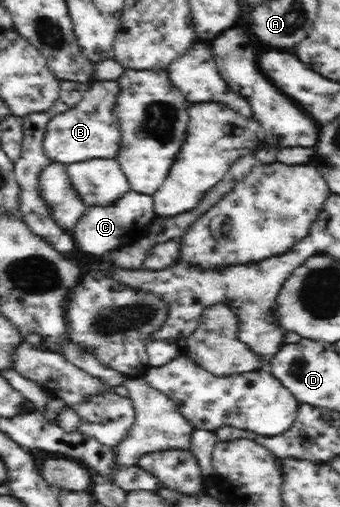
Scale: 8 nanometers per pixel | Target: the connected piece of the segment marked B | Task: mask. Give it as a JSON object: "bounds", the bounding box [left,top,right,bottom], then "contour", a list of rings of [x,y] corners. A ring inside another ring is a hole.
{"bounds":[43,79,122,164],"contour":[[[94,79],[84,91],[84,97],[76,105],[76,109],[54,115],[50,123],[47,123],[43,143],[44,152],[51,161],[77,164],[88,159],[114,159],[120,151],[120,137],[122,137],[118,115],[114,109],[118,95],[120,95],[118,80]]]}

